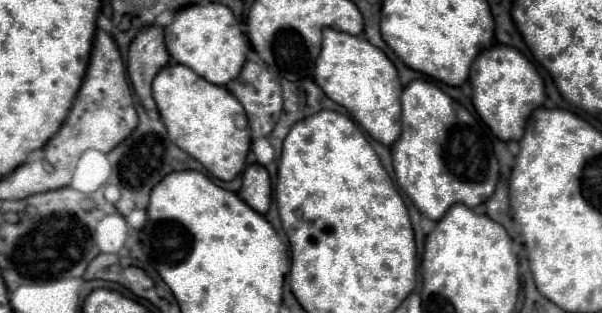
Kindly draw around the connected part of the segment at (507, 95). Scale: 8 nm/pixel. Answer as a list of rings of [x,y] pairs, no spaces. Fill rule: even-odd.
[[[494,45],[484,49],[472,63],[469,82],[472,87],[472,103],[482,121],[502,141],[518,141],[524,135],[524,125],[530,113],[544,103],[544,81],[536,67],[514,47]]]

